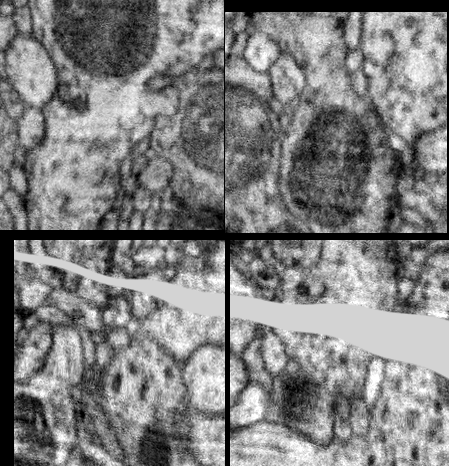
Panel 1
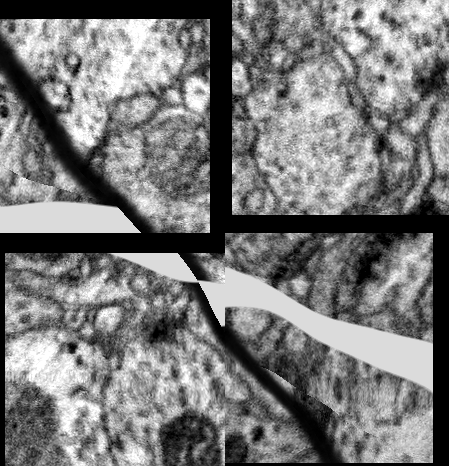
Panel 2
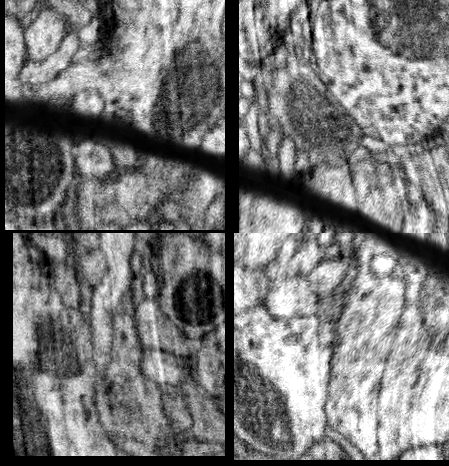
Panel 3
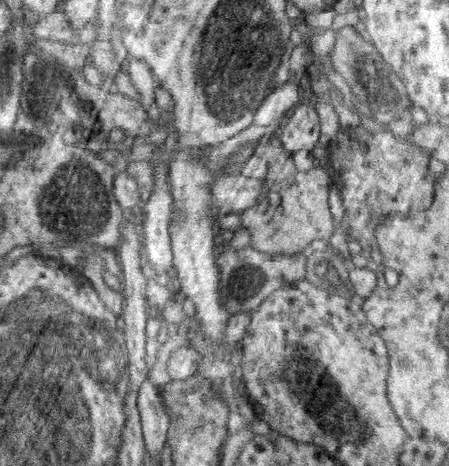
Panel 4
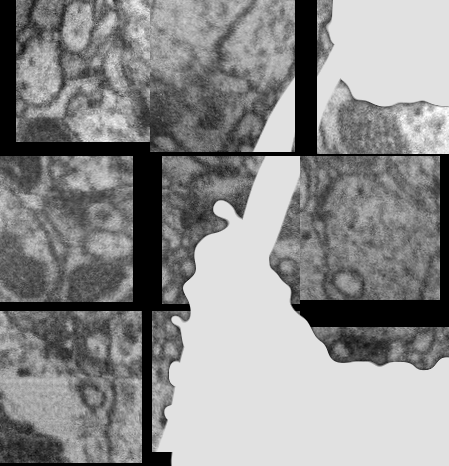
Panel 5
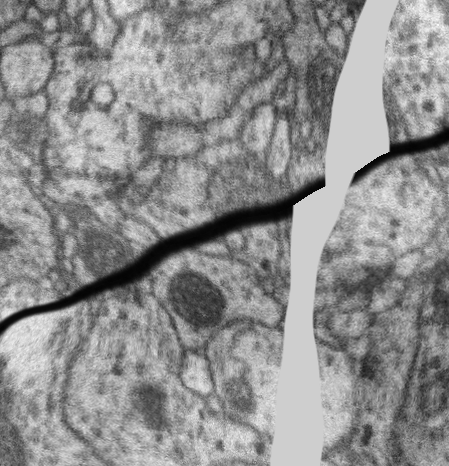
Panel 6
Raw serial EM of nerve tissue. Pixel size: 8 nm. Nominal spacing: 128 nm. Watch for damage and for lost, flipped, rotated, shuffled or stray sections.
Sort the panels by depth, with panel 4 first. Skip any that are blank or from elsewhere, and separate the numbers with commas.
4, 3, 5, 6, 2, 1

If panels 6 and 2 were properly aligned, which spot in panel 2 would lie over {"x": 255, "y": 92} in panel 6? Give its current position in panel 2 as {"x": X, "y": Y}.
{"x": 181, "y": 76}

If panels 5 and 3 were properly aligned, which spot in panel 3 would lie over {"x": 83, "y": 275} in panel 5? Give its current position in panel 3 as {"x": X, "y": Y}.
{"x": 79, "y": 193}

